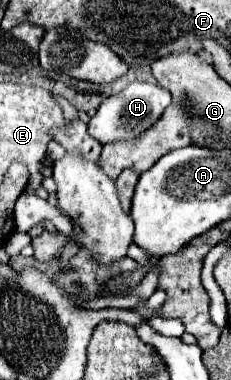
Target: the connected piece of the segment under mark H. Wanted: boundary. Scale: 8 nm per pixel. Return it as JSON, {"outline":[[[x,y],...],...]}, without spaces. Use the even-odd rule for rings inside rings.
{"outline":[[[140,81],[130,83],[120,93],[104,99],[96,115],[88,121],[88,133],[102,145],[118,139],[132,139],[142,131],[146,131],[150,125],[154,125],[156,119],[162,115],[162,111],[170,105],[170,101],[172,101],[170,91],[166,91],[158,83],[140,83]]]}

